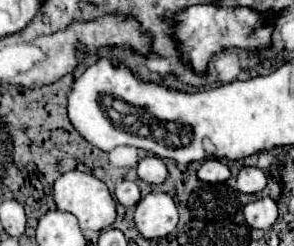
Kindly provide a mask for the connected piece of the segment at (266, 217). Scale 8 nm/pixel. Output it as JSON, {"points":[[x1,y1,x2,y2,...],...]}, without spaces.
{"points":[[260,198,244,208,244,216,252,228,268,230,278,218,278,206,272,198]]}

